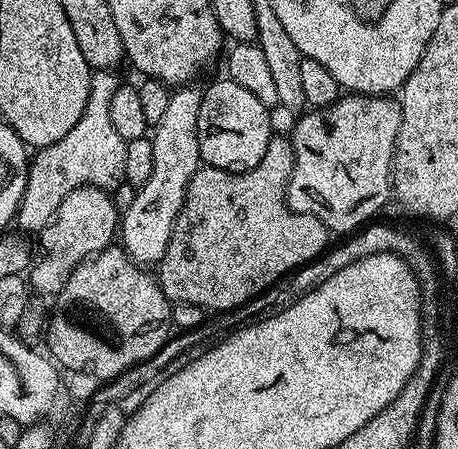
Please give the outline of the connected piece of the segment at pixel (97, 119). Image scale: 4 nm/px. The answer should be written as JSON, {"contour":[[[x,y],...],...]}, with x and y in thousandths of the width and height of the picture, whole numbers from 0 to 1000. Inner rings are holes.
{"contour":[[[247,156],[205,158],[190,236],[172,272],[164,272],[164,281],[155,281],[155,290],[146,290],[129,316],[111,316],[111,325],[83,330],[70,341],[50,441],[37,461],[35,506],[46,506],[55,517],[87,521],[111,494],[120,468],[129,468],[129,450],[138,450],[155,423],[172,423],[181,414],[231,423],[266,416],[277,316],[260,307],[251,281],[242,281],[242,209],[251,209],[260,194],[255,167]]]}

